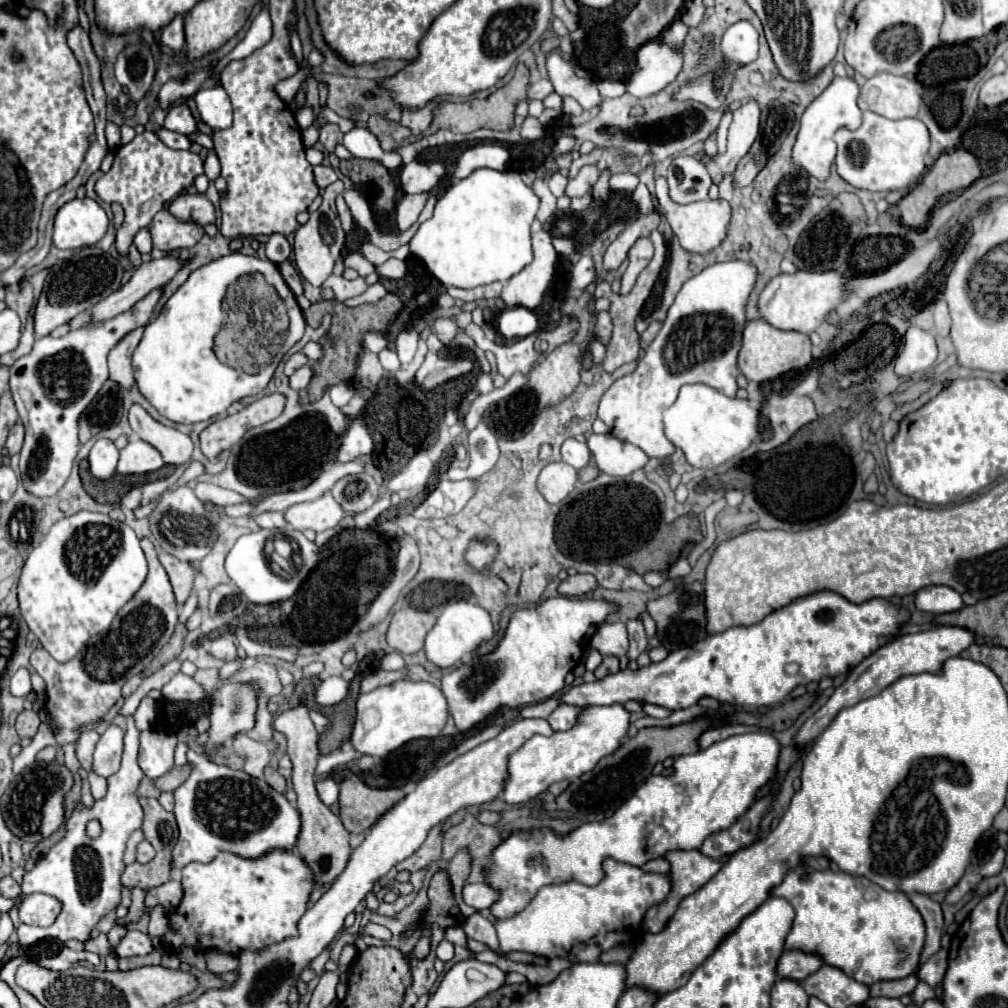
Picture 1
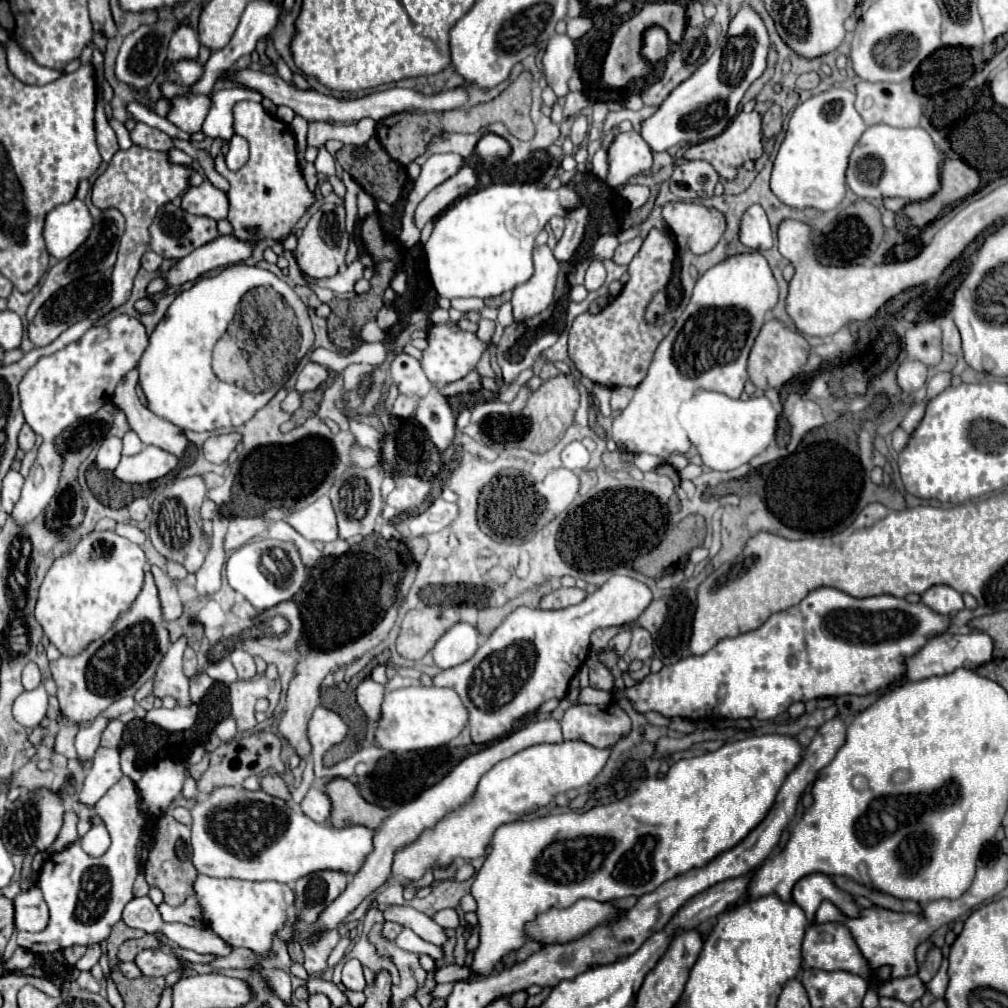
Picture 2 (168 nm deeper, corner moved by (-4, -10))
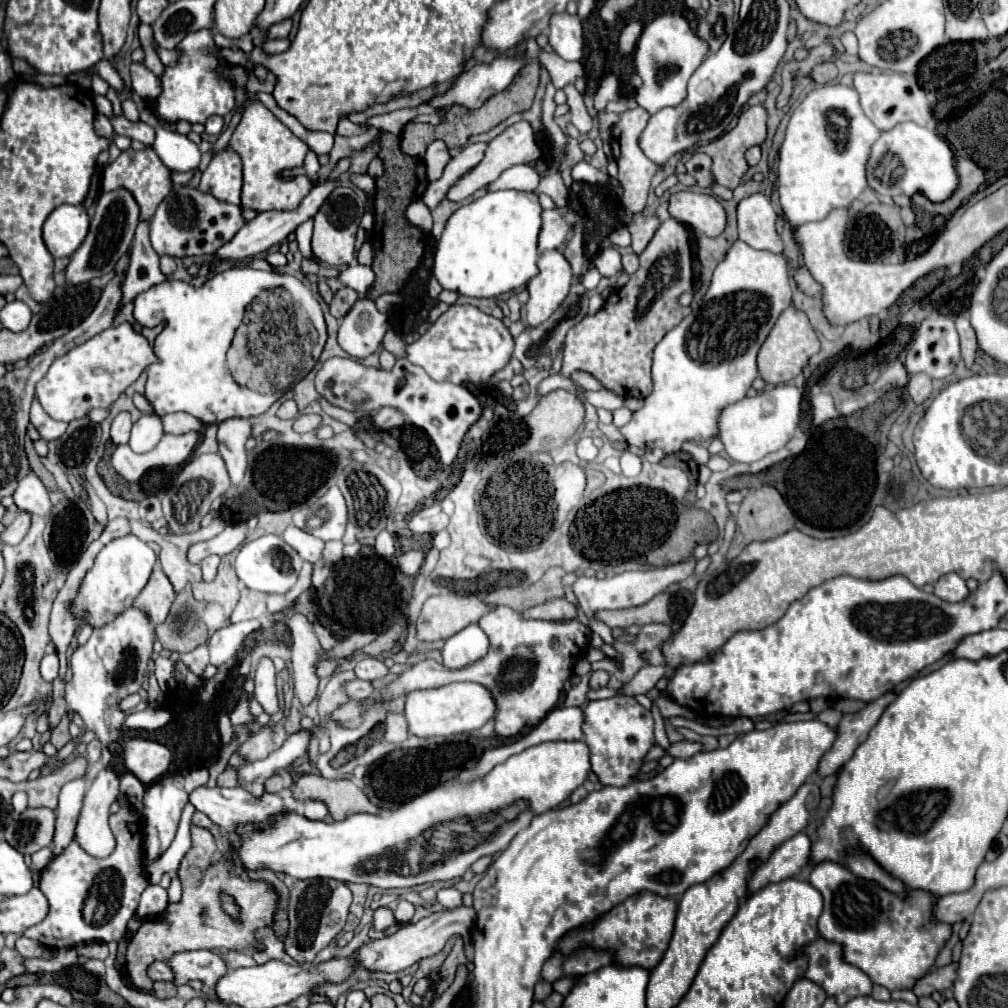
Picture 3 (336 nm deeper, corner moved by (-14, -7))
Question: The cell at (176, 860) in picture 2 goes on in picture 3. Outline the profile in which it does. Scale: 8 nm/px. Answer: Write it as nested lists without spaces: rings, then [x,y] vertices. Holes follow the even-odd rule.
[[[192,825],[190,833],[192,833],[192,847],[184,855],[178,869],[178,877],[182,883],[182,899],[178,903],[168,905],[164,919],[144,921],[138,933],[130,939],[130,945],[126,951],[128,977],[132,985],[142,991],[150,991],[152,987],[152,981],[146,975],[146,967],[152,961],[166,961],[174,953],[190,951],[190,949],[210,949],[210,951],[252,949],[256,945],[254,933],[260,927],[270,925],[276,911],[278,897],[272,889],[266,889],[266,885],[258,881],[244,881],[242,877],[228,875],[222,853],[218,851],[214,843],[214,835],[208,829]],[[222,891],[230,893],[236,899],[236,903],[242,907],[238,921],[232,921],[222,911],[220,899],[218,899]]]

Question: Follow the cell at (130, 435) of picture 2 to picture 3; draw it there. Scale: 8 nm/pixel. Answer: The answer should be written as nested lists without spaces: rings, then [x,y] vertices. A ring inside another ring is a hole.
[[[142,415],[134,425],[132,425],[132,435],[130,435],[130,449],[136,453],[148,453],[152,451],[162,437],[162,423],[158,415]]]

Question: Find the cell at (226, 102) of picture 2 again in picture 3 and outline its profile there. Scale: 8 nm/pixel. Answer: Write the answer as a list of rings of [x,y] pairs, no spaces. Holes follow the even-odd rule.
[[[214,115],[214,117],[210,117],[210,119],[204,123],[204,127],[206,127],[206,133],[208,133],[208,135],[220,135],[222,129],[224,129],[224,121],[222,121],[220,115]]]

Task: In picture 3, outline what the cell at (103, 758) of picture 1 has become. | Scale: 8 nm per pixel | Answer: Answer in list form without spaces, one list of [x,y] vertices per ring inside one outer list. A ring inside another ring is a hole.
[[[112,765],[108,767],[102,767],[96,775],[96,779],[92,781],[92,785],[88,787],[86,795],[84,795],[84,807],[82,807],[82,813],[80,813],[80,819],[78,819],[78,827],[76,827],[76,841],[80,843],[80,847],[94,855],[94,857],[108,857],[114,847],[116,847],[116,837],[114,833],[110,831],[110,825],[108,825],[108,817],[110,817],[110,805],[118,799],[120,795],[120,777],[118,773],[112,769]]]

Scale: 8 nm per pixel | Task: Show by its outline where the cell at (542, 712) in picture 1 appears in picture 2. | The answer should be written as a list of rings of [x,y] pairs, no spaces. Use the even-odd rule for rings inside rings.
[[[584,688],[580,692],[580,704],[608,704],[612,700],[610,692],[596,690],[596,688]]]

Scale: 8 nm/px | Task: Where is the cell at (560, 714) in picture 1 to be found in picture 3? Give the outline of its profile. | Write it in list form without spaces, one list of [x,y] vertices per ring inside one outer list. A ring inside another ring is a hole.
[[[616,695],[612,699],[588,701],[584,707],[582,733],[592,753],[592,771],[600,777],[602,785],[624,787],[632,783],[632,777],[638,773],[644,755],[654,745],[652,713],[646,711],[634,697]]]

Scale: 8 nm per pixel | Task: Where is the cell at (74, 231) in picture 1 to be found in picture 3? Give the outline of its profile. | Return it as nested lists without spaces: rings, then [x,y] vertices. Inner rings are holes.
[[[60,205],[44,223],[44,243],[58,257],[70,257],[88,235],[90,217],[84,205]]]

